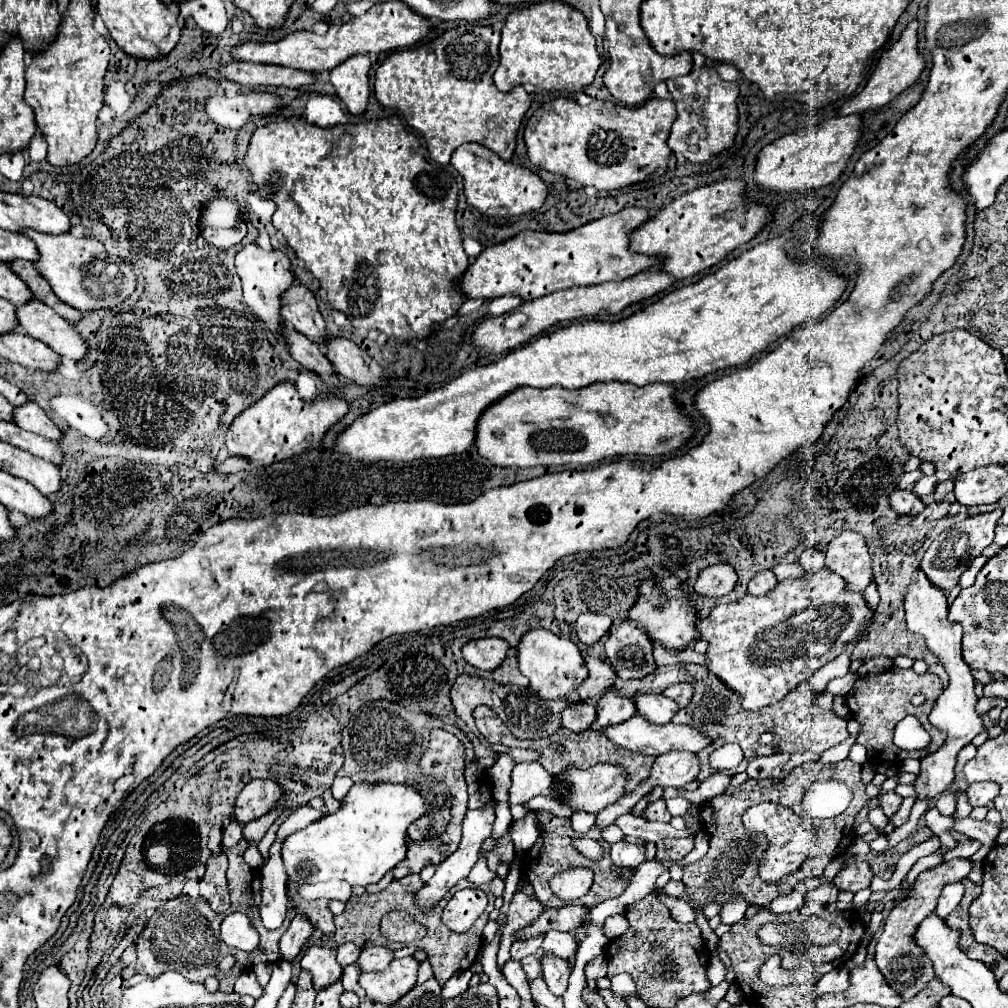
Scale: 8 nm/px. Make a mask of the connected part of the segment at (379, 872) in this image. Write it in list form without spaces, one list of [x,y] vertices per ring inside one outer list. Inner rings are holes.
[[[354,784],[342,800],[342,808],[326,814],[304,830],[282,842],[282,860],[290,882],[314,884],[324,880],[346,880],[350,886],[376,884],[406,856],[406,828],[426,812],[418,790],[402,784]]]

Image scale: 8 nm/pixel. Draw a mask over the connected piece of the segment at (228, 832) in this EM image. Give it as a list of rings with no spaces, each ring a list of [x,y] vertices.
[[[232,820],[224,830],[222,830],[222,846],[230,848],[232,844],[236,844],[242,838],[242,826],[236,824],[236,820]]]

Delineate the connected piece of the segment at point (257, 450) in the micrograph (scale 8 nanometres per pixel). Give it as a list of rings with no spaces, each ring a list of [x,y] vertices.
[[[280,382],[272,386],[256,404],[242,410],[228,428],[226,448],[228,456],[238,454],[254,462],[256,466],[266,466],[272,462],[286,460],[300,454],[308,446],[318,446],[324,432],[336,424],[348,412],[344,398],[326,392],[310,402],[302,400],[296,386],[290,382]]]

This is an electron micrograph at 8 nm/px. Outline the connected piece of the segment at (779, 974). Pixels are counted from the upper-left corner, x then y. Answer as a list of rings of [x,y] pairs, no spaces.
[[[772,956],[770,960],[766,960],[766,964],[760,968],[760,980],[764,984],[780,984],[784,986],[784,970],[780,968],[780,958]]]

